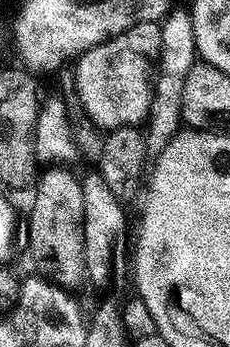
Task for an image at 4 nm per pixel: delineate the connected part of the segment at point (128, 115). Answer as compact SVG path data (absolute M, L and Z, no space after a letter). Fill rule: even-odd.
M142 23L125 29L117 37L89 49L74 60L74 98L79 98L83 111L104 132L119 127L139 127L148 122L153 90L153 61L158 60L161 45L159 23Z

